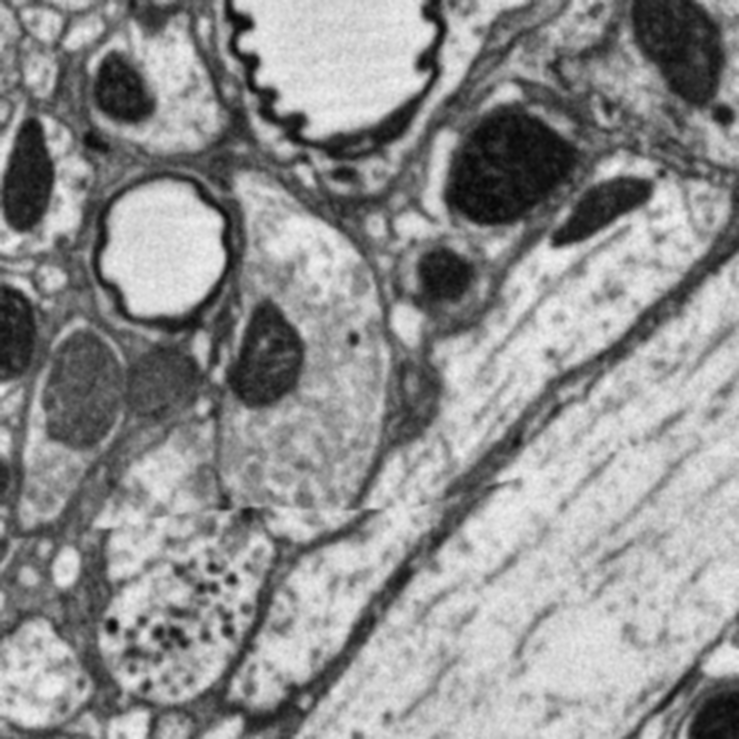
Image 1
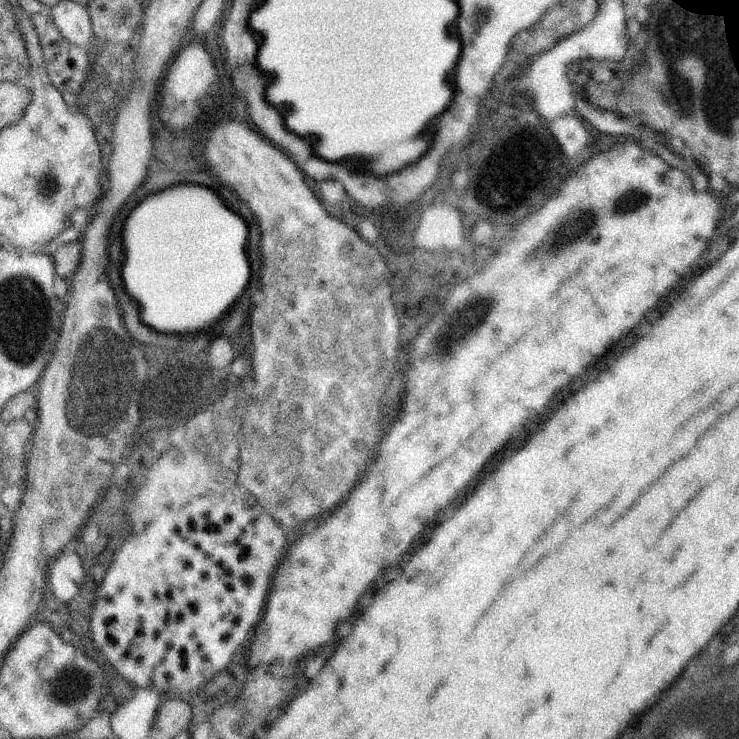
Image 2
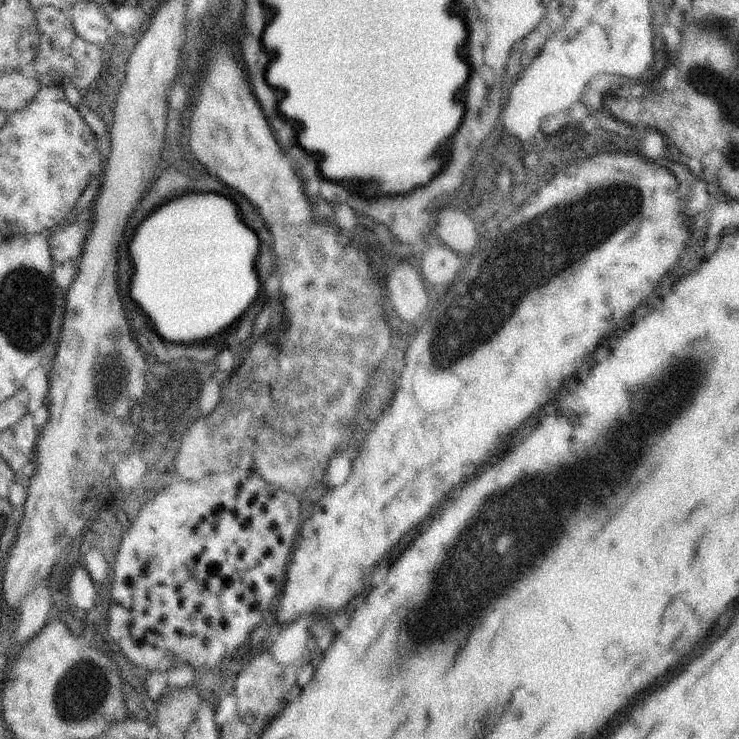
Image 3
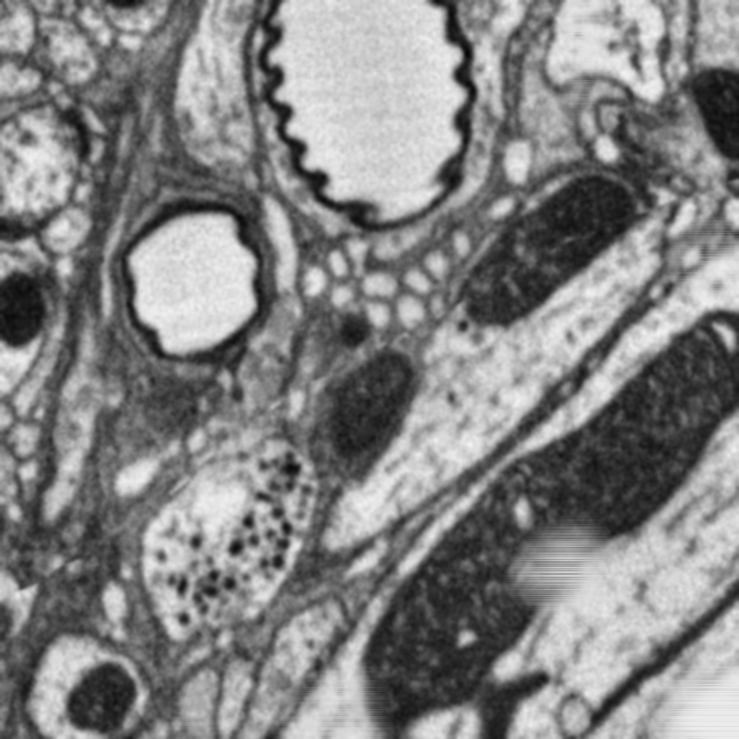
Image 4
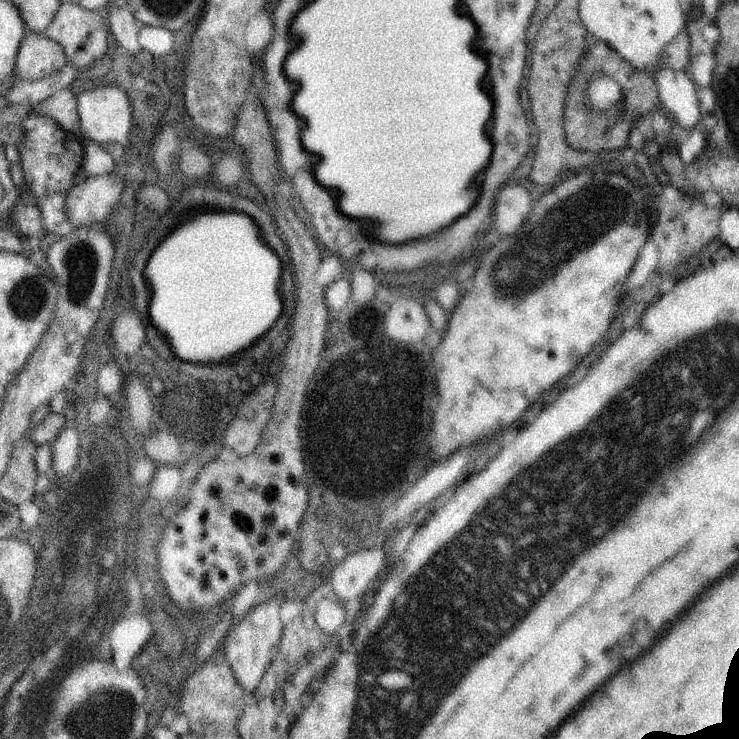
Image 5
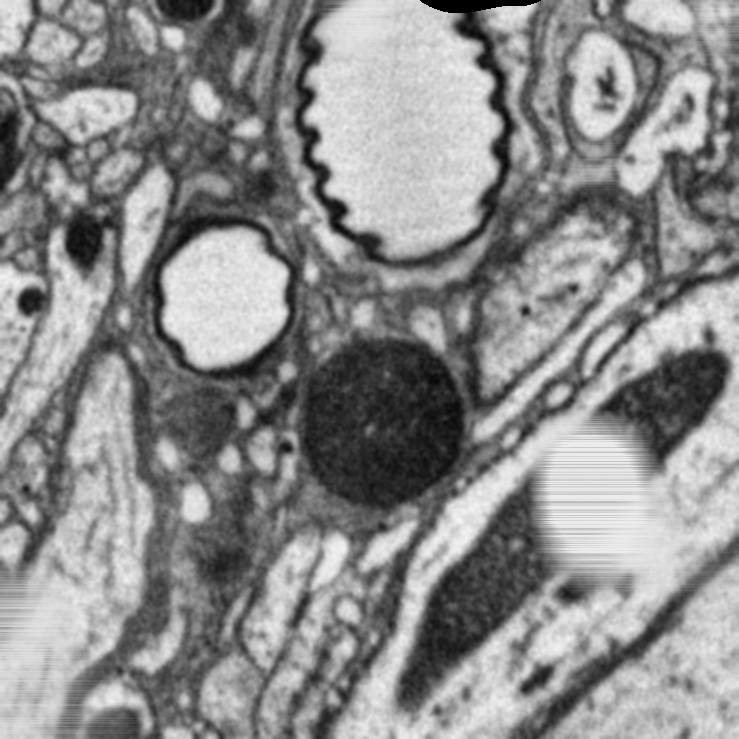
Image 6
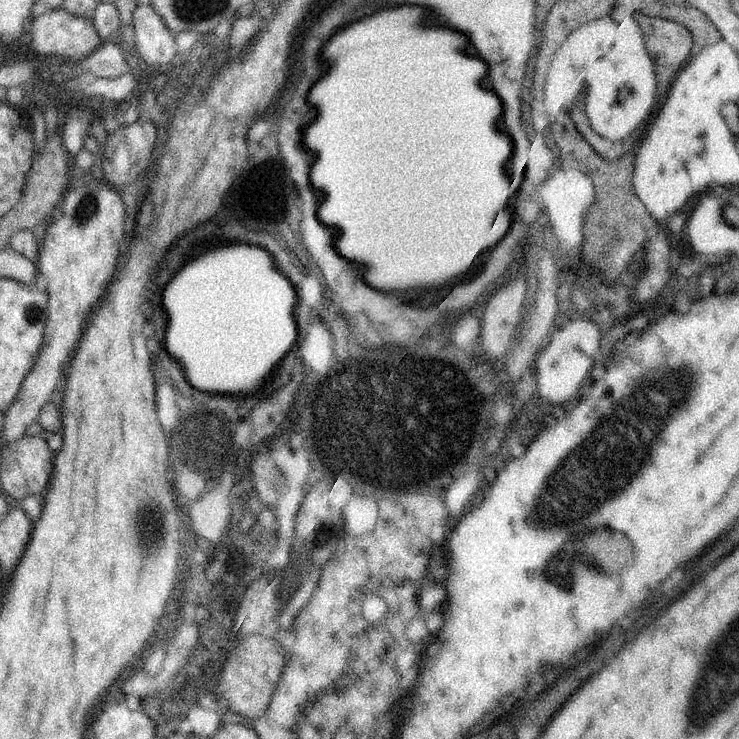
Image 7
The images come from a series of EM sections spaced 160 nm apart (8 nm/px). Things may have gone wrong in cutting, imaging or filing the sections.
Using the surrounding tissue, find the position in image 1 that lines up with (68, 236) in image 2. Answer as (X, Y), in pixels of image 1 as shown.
(57, 238)

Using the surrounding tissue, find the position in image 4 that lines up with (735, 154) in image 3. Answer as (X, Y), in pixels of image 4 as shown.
(725, 160)

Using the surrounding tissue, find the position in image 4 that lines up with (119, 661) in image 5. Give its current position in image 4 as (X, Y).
(129, 655)

